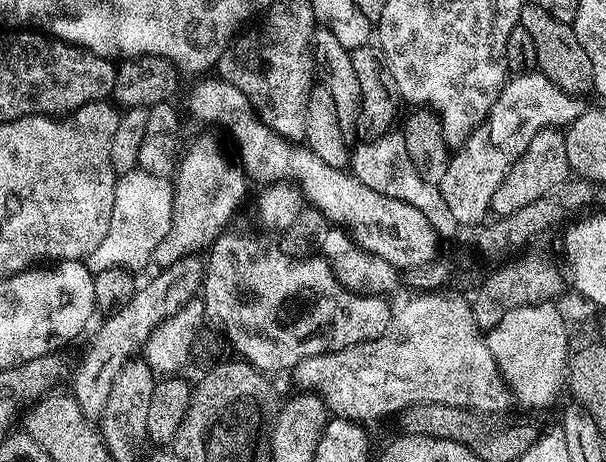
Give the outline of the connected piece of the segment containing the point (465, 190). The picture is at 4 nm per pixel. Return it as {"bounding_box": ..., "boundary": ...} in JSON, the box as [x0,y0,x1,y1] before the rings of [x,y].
{"bounding_box":[438,70,586,226],"boundary":[[[524,70],[520,73],[522,73],[521,76],[516,76],[513,80],[511,77],[501,88],[500,93],[496,95],[496,100],[488,111],[487,120],[479,124],[462,141],[457,147],[460,148],[457,152],[455,149],[451,153],[446,166],[446,174],[438,187],[442,198],[446,198],[446,206],[450,206],[450,214],[454,214],[457,225],[464,226],[464,224],[476,223],[476,225],[479,225],[485,219],[483,216],[489,215],[492,199],[494,198],[494,190],[498,190],[498,186],[504,181],[506,174],[514,166],[514,162],[518,162],[520,156],[526,154],[530,142],[534,142],[535,135],[548,129],[567,129],[568,125],[573,124],[584,113],[586,104],[585,101],[580,101],[583,99],[579,95],[562,90],[538,70]]]}

